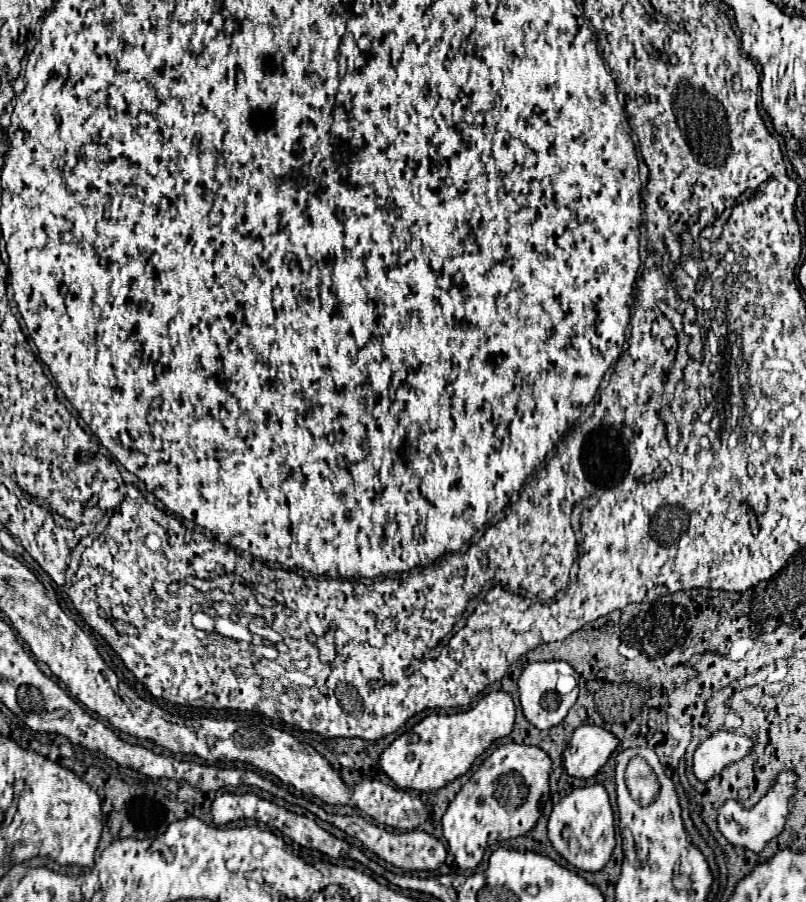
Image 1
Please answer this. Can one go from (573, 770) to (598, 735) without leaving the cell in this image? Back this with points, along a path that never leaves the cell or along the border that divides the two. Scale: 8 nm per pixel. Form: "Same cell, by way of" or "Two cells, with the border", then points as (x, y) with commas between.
Same cell, by way of (576, 762)

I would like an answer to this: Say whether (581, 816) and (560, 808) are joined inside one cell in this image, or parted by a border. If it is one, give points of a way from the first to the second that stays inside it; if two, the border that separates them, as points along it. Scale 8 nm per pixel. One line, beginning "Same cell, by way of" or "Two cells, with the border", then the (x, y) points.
Same cell, by way of (570, 815)

